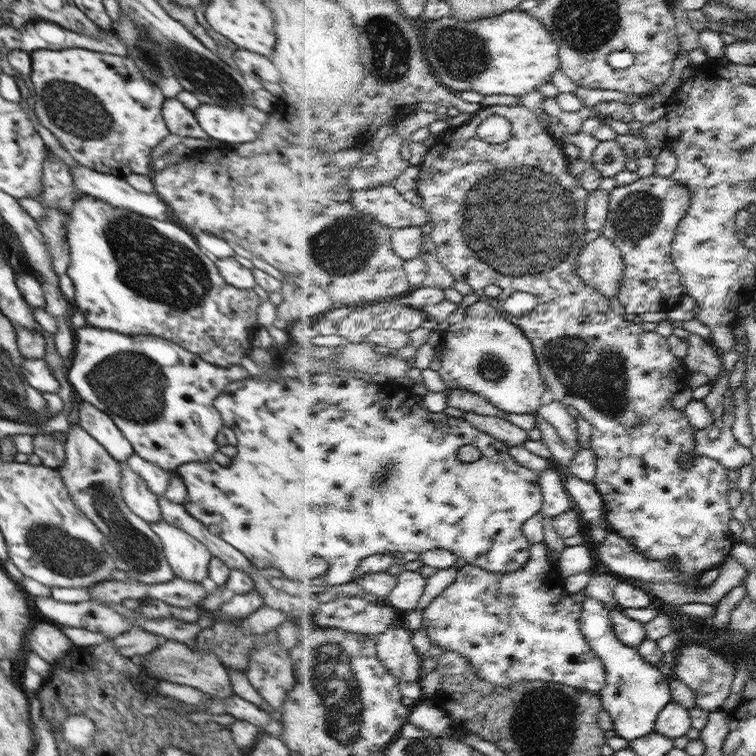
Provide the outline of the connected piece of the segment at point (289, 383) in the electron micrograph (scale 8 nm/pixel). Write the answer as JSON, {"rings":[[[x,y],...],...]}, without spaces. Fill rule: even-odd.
{"rings":[[[316,367],[311,370],[301,370],[294,374],[290,375],[279,375],[276,378],[271,380],[259,380],[258,378],[253,378],[248,376],[244,380],[239,380],[236,382],[231,382],[228,386],[213,400],[213,405],[216,407],[216,410],[221,414],[223,423],[226,427],[229,427],[236,433],[238,438],[238,444],[236,446],[237,454],[232,458],[231,464],[228,466],[220,466],[214,462],[213,459],[206,460],[206,462],[192,462],[184,464],[176,469],[176,472],[180,475],[182,482],[186,482],[187,485],[187,498],[183,506],[188,511],[190,516],[193,516],[196,520],[200,521],[204,526],[208,527],[208,530],[212,534],[218,535],[222,540],[225,540],[228,544],[231,544],[234,548],[238,549],[241,553],[244,553],[252,562],[256,568],[268,568],[268,560],[274,556],[274,560],[278,560],[278,550],[298,550],[298,552],[304,552],[304,558],[310,558],[310,552],[312,552],[312,558],[314,556],[322,556],[330,562],[330,570],[326,576],[322,578],[314,579],[316,584],[326,585],[327,588],[331,591],[335,585],[342,585],[349,582],[353,582],[357,579],[357,573],[360,569],[360,565],[363,563],[364,559],[374,556],[375,554],[388,554],[393,552],[403,552],[405,554],[420,554],[420,556],[429,550],[434,549],[446,549],[452,552],[455,552],[460,558],[464,558],[468,563],[475,564],[476,566],[481,566],[484,570],[494,572],[496,574],[510,574],[510,572],[520,572],[524,570],[525,566],[529,563],[531,554],[532,554],[532,543],[526,534],[524,534],[524,524],[536,516],[538,513],[543,513],[545,497],[543,492],[543,486],[541,484],[541,475],[534,470],[527,468],[520,464],[518,460],[511,453],[510,444],[504,443],[502,440],[495,438],[492,434],[487,431],[482,431],[476,428],[475,424],[472,424],[469,420],[466,420],[462,417],[450,416],[446,412],[432,412],[425,405],[425,396],[421,394],[413,395],[410,391],[410,388],[407,388],[402,385],[397,385],[395,382],[388,381],[386,383],[376,383],[375,381],[368,381],[360,378],[356,378],[354,374],[336,372],[332,369],[326,369],[321,367]],[[474,444],[476,447],[480,448],[483,456],[481,460],[472,461],[472,464],[468,460],[462,457],[462,449],[464,446]]]}

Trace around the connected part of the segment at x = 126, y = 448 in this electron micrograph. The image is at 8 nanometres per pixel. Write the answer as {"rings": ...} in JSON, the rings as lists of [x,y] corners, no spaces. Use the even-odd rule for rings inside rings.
{"rings":[[[80,401],[78,414],[80,427],[90,434],[116,461],[126,462],[128,457],[135,454],[111,416],[84,401]]]}

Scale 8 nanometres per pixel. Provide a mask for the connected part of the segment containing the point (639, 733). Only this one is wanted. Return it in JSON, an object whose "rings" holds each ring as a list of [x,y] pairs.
{"rings":[[[586,591],[583,603],[584,634],[607,665],[607,687],[601,695],[605,709],[614,717],[616,732],[631,741],[652,734],[656,731],[662,711],[674,700],[669,676],[653,662],[646,660],[639,647],[622,642],[613,623],[612,611],[601,600],[594,599]]]}

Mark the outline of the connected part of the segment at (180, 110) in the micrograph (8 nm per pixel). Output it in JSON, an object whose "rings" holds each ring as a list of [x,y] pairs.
{"rings":[[[165,99],[162,105],[162,116],[172,134],[214,140],[207,136],[207,132],[204,132],[204,129],[198,124],[195,114],[178,100]]]}

